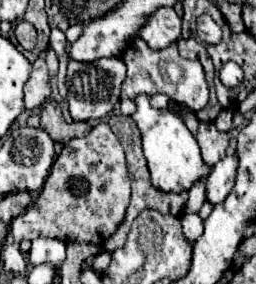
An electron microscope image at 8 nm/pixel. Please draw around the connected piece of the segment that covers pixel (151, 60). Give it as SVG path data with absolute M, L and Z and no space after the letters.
M136 37L122 53L122 61L128 67L128 75L126 75L126 81L122 83L120 99L130 99L140 93L148 93L148 95L164 93L192 111L200 111L202 107L206 107L208 85L204 79L204 69L198 61L180 57L176 43L170 43L168 47L154 51L152 47L148 47L148 43L142 37Z

